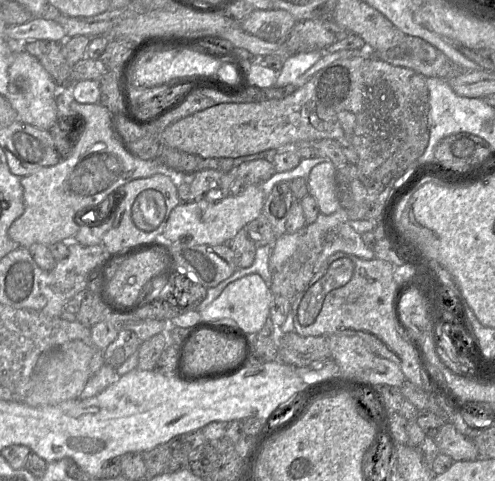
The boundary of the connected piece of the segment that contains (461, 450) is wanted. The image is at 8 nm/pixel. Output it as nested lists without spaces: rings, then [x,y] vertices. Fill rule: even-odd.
[[[452,423],[442,424],[433,439],[440,453],[450,456],[454,461],[478,459],[478,452],[472,439],[458,432]]]

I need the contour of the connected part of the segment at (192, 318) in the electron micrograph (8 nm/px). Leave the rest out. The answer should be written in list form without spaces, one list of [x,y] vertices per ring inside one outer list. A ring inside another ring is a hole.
[[[249,274],[226,286],[222,293],[200,313],[197,310],[190,310],[178,315],[169,321],[168,327],[189,328],[194,323],[204,321],[221,321],[235,326],[251,336],[265,331],[269,326],[269,312],[272,302],[272,292],[269,286],[258,274]]]

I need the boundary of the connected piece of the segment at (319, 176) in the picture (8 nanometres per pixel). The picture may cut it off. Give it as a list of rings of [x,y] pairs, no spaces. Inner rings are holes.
[[[331,161],[314,166],[307,181],[309,194],[317,201],[320,213],[330,215],[340,209],[336,191],[336,167]]]

